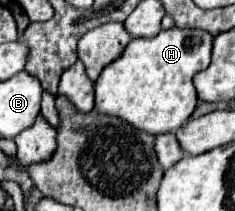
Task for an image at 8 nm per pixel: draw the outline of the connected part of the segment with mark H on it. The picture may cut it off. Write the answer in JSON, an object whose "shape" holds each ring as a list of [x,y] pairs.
{"shape":[[[170,28],[154,38],[134,38],[120,60],[108,64],[96,80],[96,108],[150,134],[176,132],[198,106],[192,78],[208,68],[212,42],[212,34],[200,28]]]}

